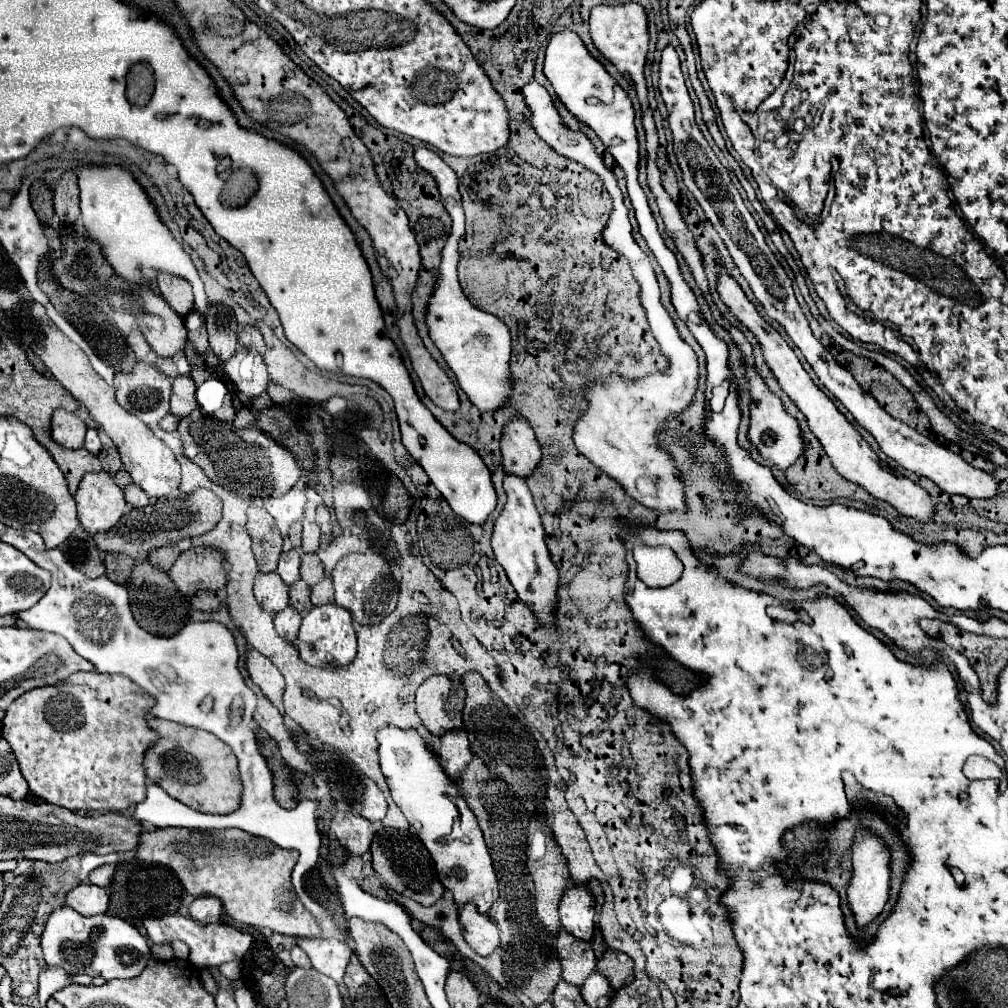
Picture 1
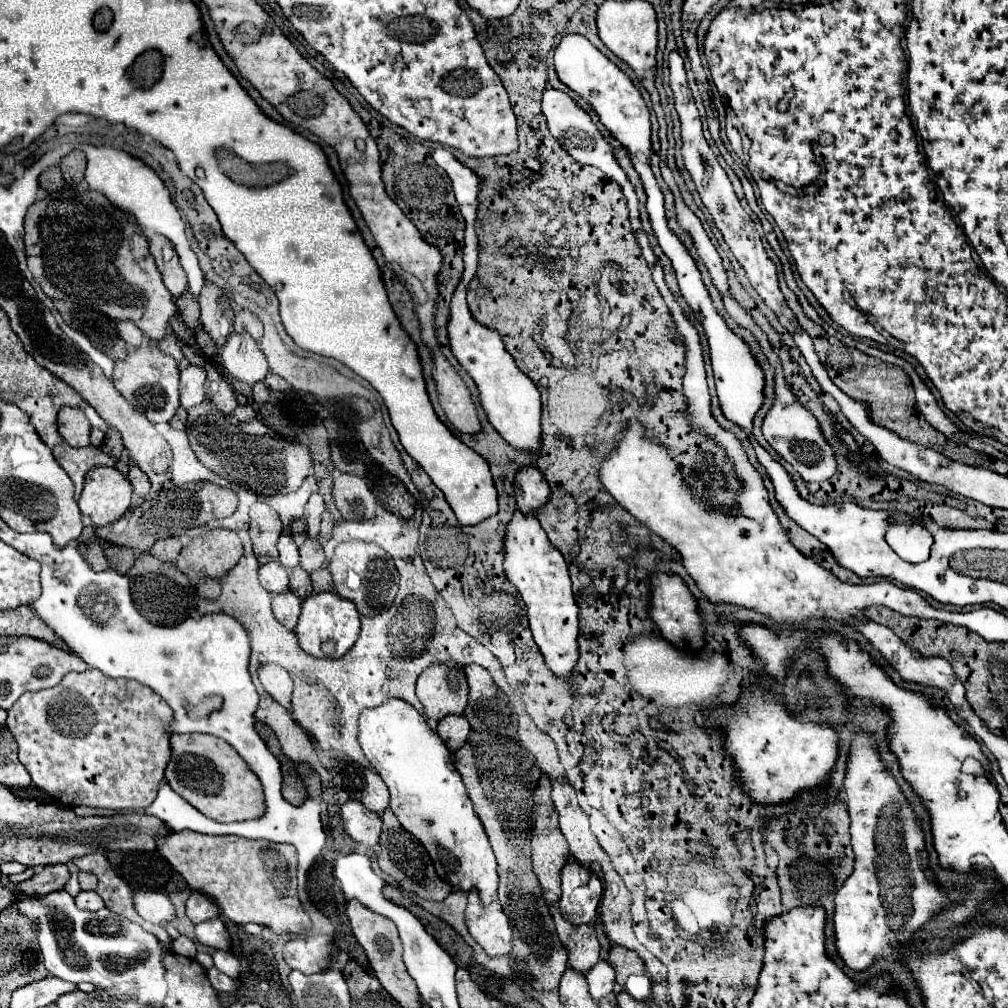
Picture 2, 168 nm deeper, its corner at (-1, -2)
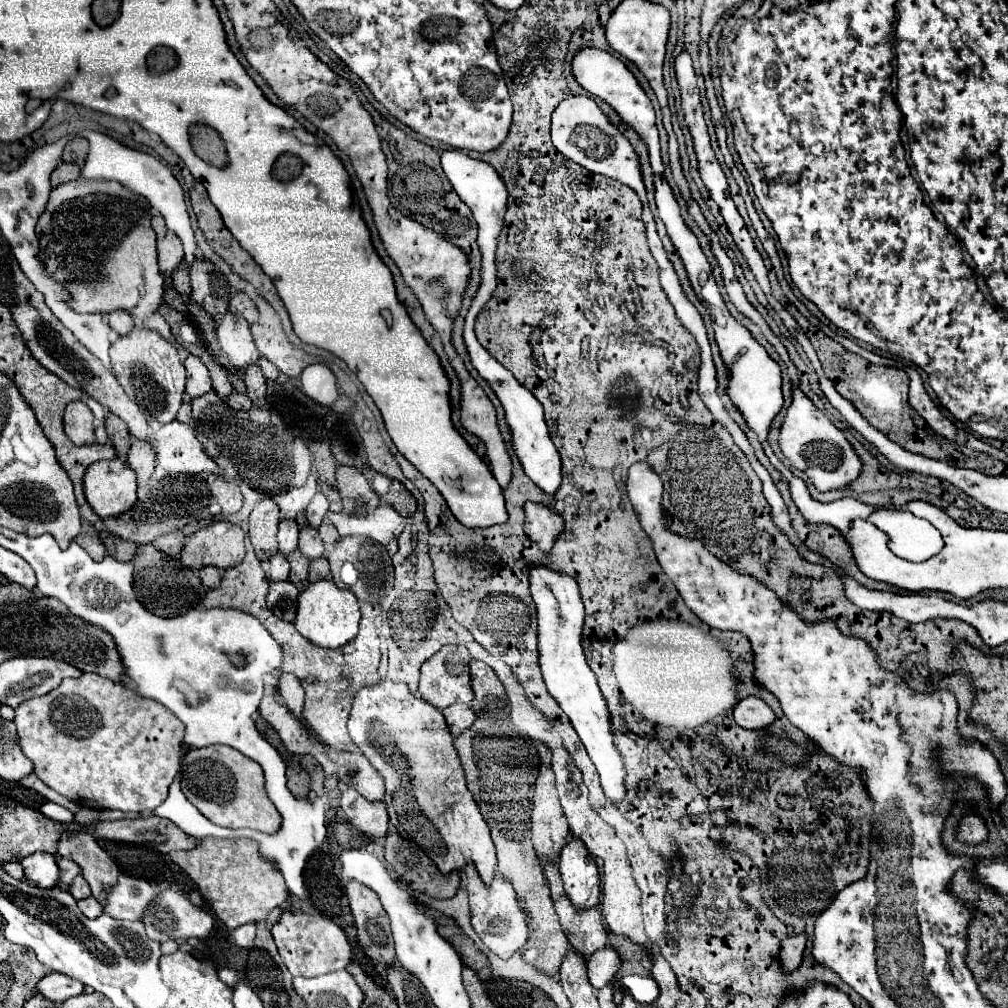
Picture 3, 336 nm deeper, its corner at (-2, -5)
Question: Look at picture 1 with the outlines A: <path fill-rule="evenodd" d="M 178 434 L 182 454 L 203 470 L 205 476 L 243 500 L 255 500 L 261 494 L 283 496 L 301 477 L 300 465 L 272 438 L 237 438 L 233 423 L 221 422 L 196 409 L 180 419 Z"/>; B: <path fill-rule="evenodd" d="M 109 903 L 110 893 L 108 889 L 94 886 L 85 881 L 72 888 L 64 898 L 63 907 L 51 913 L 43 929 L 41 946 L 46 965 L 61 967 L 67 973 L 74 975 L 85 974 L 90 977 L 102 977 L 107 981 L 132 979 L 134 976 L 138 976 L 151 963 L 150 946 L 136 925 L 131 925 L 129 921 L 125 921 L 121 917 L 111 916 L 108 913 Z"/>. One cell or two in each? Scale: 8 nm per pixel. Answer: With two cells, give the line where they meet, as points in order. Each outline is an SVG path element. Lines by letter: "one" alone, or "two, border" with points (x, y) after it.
A: one
B: two, border (63, 905), (67, 905), (85, 916), (107, 913)

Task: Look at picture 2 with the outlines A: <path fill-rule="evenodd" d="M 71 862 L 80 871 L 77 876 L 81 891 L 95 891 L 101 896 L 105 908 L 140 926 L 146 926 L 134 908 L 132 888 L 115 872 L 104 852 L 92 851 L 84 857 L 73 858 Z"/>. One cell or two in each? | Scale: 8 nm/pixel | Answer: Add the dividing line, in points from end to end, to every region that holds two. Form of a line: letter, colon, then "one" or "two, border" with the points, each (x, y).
A: two, border (80, 871), (87, 871), (95, 877), (97, 880), (95, 891)

